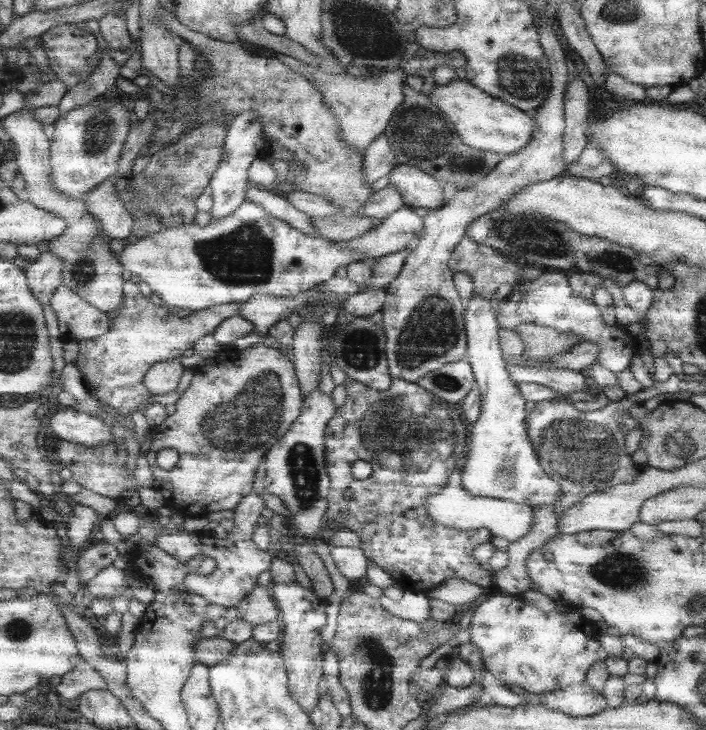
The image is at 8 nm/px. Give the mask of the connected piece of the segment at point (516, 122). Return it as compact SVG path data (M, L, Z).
M455 78L447 85L436 84L436 88L426 96L452 122L461 141L474 150L499 155L514 154L525 148L534 133L531 113L482 92L465 79Z

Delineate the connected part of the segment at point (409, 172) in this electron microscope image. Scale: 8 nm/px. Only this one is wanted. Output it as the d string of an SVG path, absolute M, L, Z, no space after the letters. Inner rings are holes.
M399 164L389 174L390 186L394 187L411 208L442 208L447 199L444 183L414 166Z

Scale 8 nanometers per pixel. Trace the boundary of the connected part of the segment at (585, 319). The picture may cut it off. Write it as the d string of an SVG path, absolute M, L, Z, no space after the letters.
M548 271L536 279L526 280L513 289L506 299L499 301L496 312L499 326L513 330L517 324L528 323L541 327L555 328L578 335L583 342L592 341L599 348L597 363L614 374L629 368L632 357L638 353L637 336L624 332L621 325L606 325L602 312L592 300L584 300L572 290L568 274L560 271Z

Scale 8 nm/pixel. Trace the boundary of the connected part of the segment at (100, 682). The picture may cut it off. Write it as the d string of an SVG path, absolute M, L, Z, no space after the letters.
M84 659L74 671L64 675L64 682L57 690L62 698L76 700L92 690L109 690L109 684L105 676L91 662Z

